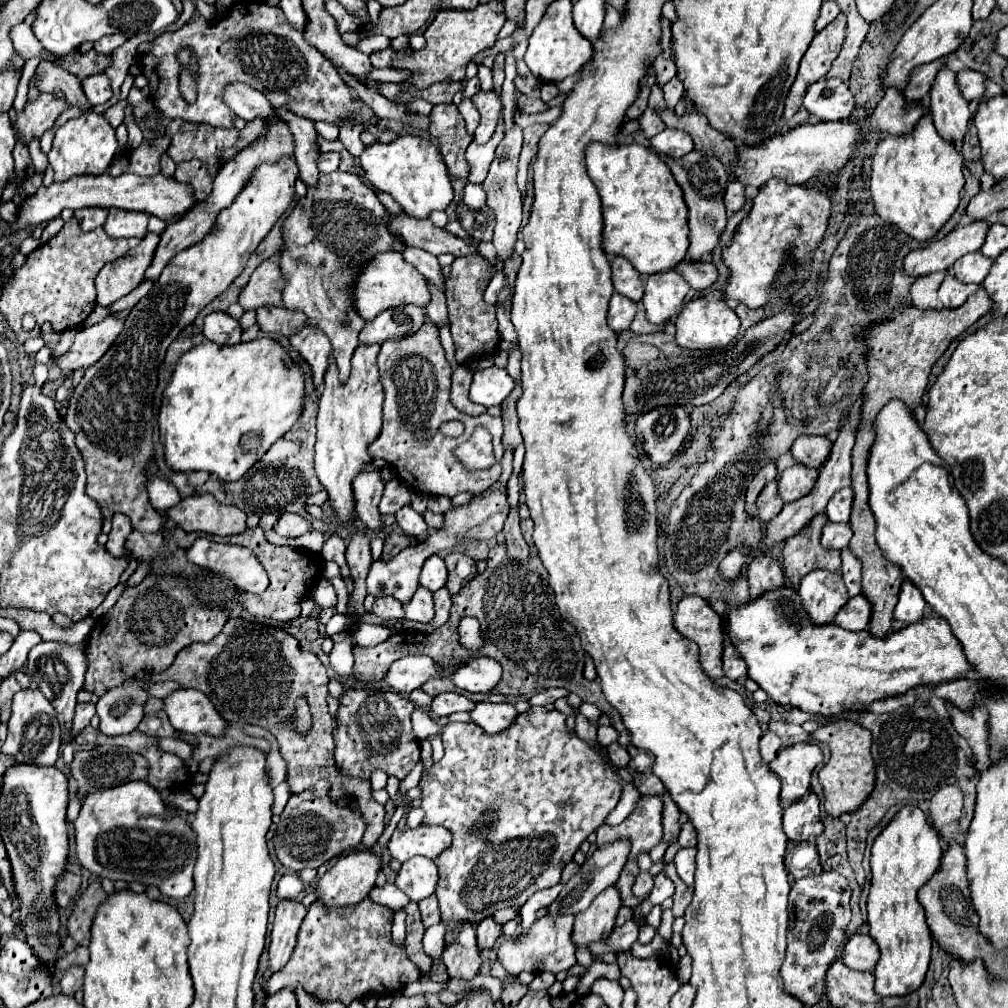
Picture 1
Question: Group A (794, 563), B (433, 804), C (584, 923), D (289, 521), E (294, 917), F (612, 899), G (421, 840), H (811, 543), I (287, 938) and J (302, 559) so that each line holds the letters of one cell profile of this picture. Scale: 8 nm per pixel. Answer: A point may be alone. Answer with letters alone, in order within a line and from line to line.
A H
B
C F
D
E I
G
J

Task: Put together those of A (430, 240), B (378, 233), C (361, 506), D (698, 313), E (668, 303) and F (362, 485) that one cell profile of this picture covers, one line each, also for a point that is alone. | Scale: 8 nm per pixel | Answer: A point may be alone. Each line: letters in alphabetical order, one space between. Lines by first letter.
A
B
C F
D
E

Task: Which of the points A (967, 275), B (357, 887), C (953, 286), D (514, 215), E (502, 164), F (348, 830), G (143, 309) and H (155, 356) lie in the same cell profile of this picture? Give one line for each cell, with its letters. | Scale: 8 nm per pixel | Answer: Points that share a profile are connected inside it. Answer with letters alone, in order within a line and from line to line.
A
B
C
D E
F
G H

